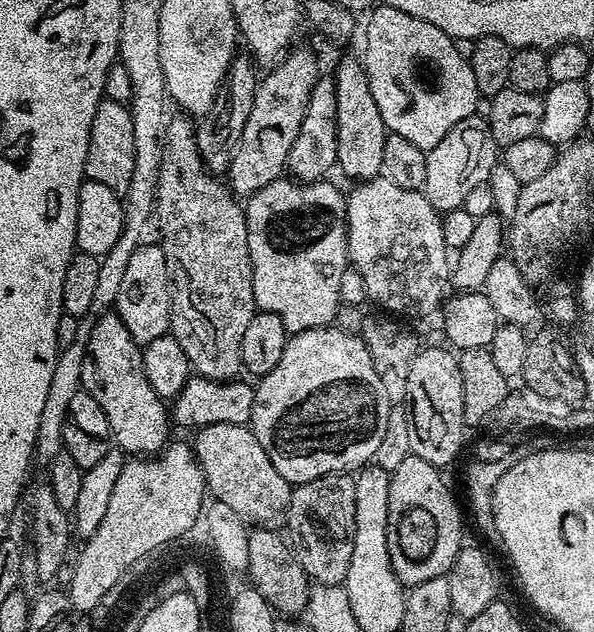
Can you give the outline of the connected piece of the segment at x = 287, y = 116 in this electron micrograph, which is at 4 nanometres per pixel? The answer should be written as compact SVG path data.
M298 48L288 51L287 55L268 71L271 73L264 80L262 77L256 83L251 98L251 108L247 112L245 130L241 130L241 142L237 142L225 173L226 183L236 197L252 196L257 190L261 190L261 186L269 186L269 182L280 179L284 175L289 149L293 147L293 141L297 138L297 130L301 130L301 118L305 118L305 106L309 106L309 94L313 94L313 86L321 75L318 58L309 49Z

